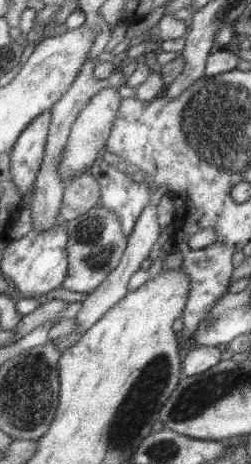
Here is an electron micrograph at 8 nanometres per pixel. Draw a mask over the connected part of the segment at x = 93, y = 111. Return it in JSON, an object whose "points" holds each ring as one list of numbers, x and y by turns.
{"points":[[116,84,116,86,101,88,76,116,76,120,70,128,66,145,64,145,62,159,58,163,58,176,62,178,63,182,69,181,70,176,78,175,78,172,84,172,84,168,89,168,96,159,96,154,98,154,100,148,104,146,106,137,108,137,112,128,112,121,114,121,116,111,118,111,118,103,122,101,118,94,121,85]]}

